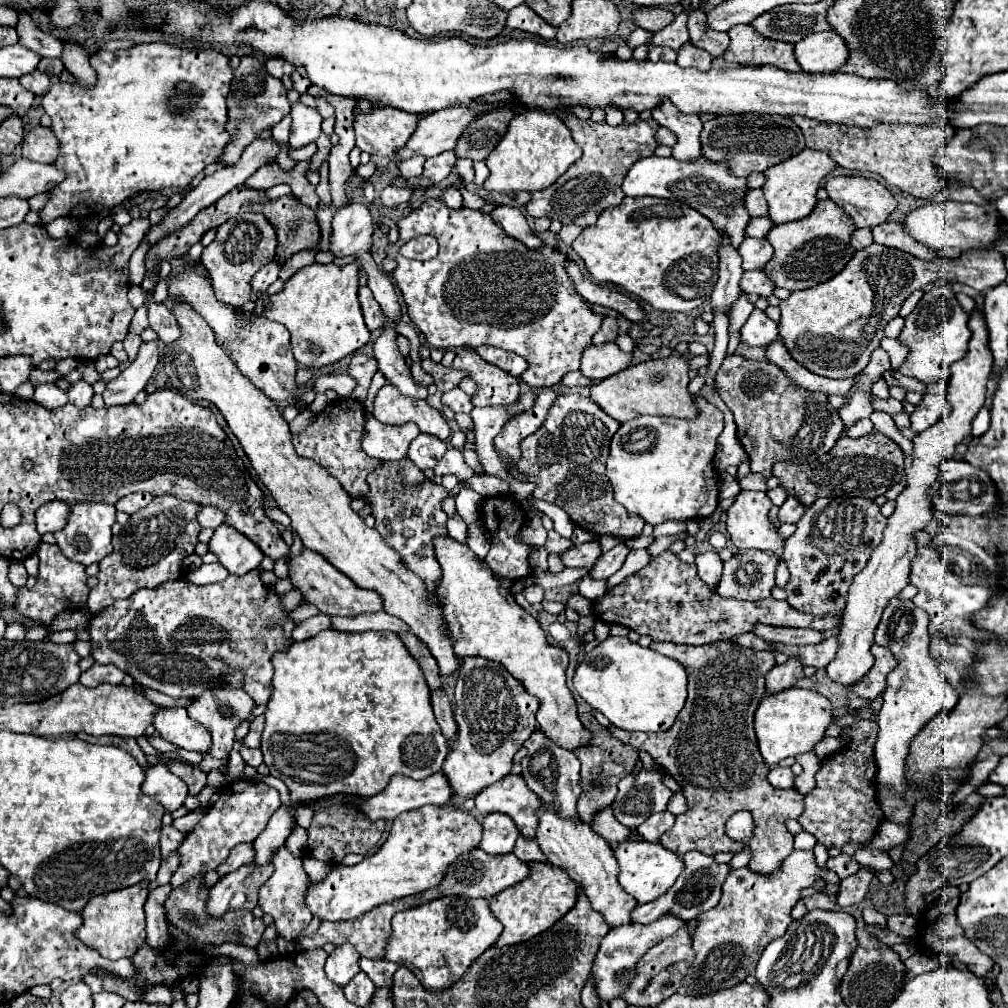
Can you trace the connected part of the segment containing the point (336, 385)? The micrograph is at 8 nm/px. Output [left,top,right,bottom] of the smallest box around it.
[312,374,356,410]

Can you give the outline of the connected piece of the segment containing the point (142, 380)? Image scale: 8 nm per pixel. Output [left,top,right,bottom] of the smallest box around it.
[104,340,158,406]

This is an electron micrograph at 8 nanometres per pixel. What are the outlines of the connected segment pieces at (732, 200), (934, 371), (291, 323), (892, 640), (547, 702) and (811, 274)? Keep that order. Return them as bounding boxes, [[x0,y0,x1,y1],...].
[[622,156,752,246],[900,288,972,384],[250,262,370,368],[874,598,958,786],[434,536,590,750],[764,200,856,290]]

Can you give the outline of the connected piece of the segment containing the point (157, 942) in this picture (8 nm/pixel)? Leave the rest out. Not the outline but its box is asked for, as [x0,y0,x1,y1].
[146,886,172,948]

